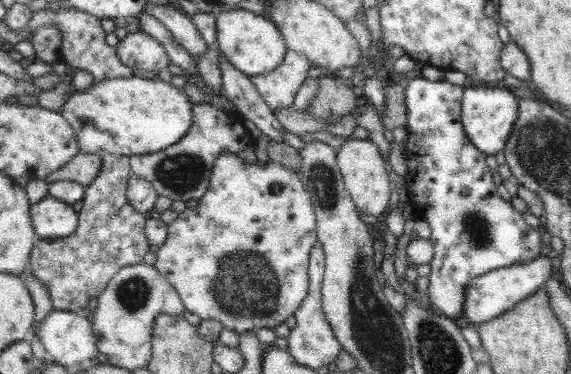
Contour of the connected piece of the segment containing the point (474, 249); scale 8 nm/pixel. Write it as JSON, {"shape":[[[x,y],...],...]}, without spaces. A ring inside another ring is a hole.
{"shape":[[[412,76],[407,81],[407,103],[409,108],[409,139],[405,144],[409,174],[406,177],[404,195],[412,200],[419,216],[427,220],[432,228],[432,241],[436,257],[432,261],[430,302],[449,318],[465,318],[468,289],[473,281],[491,270],[527,263],[539,257],[541,237],[539,231],[523,221],[523,215],[510,202],[497,195],[487,165],[487,153],[481,151],[465,133],[461,122],[463,99],[466,88],[448,80],[431,80],[424,76]]]}

